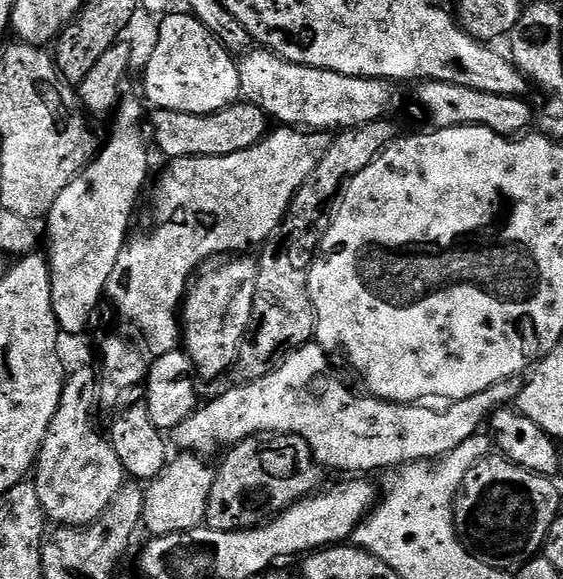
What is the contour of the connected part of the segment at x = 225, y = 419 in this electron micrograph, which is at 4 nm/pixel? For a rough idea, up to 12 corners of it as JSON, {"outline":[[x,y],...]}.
{"outline":[[316,343],[171,431],[210,455],[297,433],[322,470],[446,457],[512,406],[521,377],[398,405],[356,397]]}

